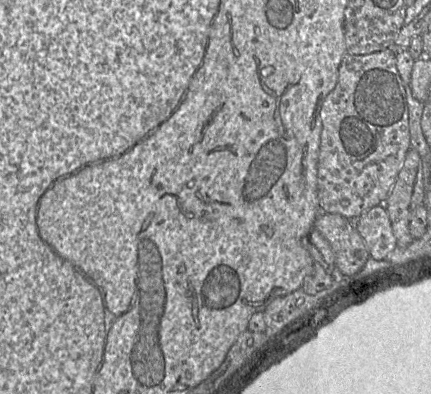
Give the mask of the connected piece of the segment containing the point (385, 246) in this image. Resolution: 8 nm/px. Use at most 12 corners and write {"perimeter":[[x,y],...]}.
{"perimeter":[[384,205],[354,224],[370,258],[385,260],[397,247]]}

